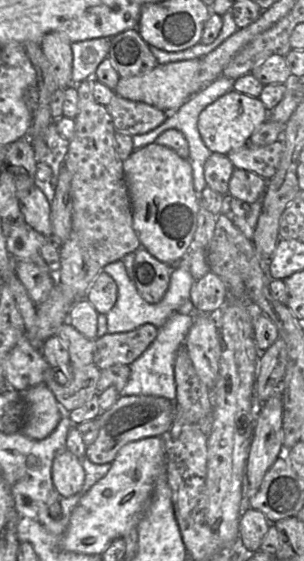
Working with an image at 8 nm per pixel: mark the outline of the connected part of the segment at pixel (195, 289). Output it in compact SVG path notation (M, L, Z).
M213 272L195 281L190 291L190 301L199 314L216 315L228 299L228 289L223 280Z

